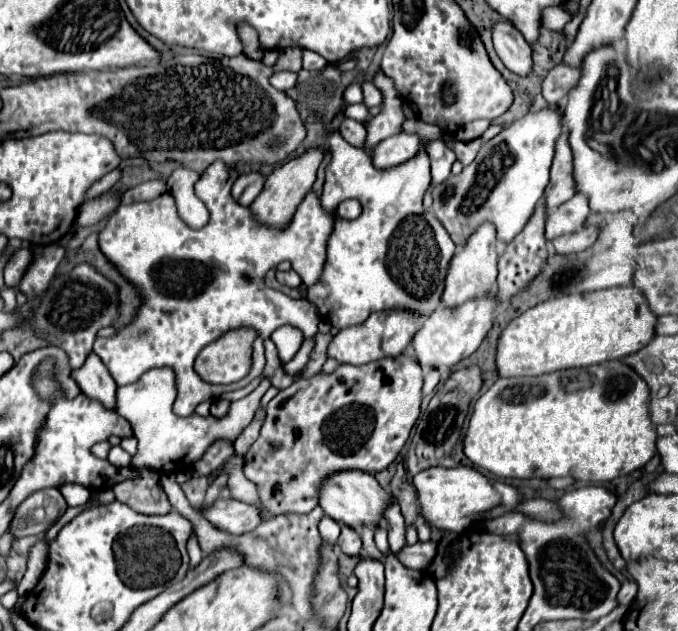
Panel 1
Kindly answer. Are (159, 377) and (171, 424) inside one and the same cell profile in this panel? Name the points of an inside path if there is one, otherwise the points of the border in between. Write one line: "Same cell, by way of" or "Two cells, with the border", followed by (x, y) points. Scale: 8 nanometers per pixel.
Same cell, by way of (162, 401)

